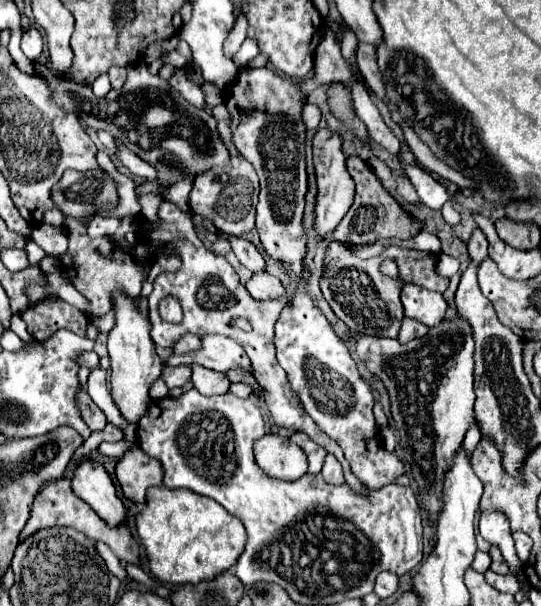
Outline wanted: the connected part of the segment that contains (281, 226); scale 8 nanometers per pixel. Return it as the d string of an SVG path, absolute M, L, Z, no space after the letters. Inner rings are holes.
M266 67L240 69L236 83L230 89L224 89L222 95L224 103L230 105L234 143L246 161L254 165L260 177L260 201L256 209L256 229L260 233L260 241L266 241L264 247L268 255L272 255L276 261L282 261L292 277L300 277L302 257L306 253L306 237L302 233L306 195L306 127L300 119L304 101L298 85ZM232 99L236 99L234 113Z

